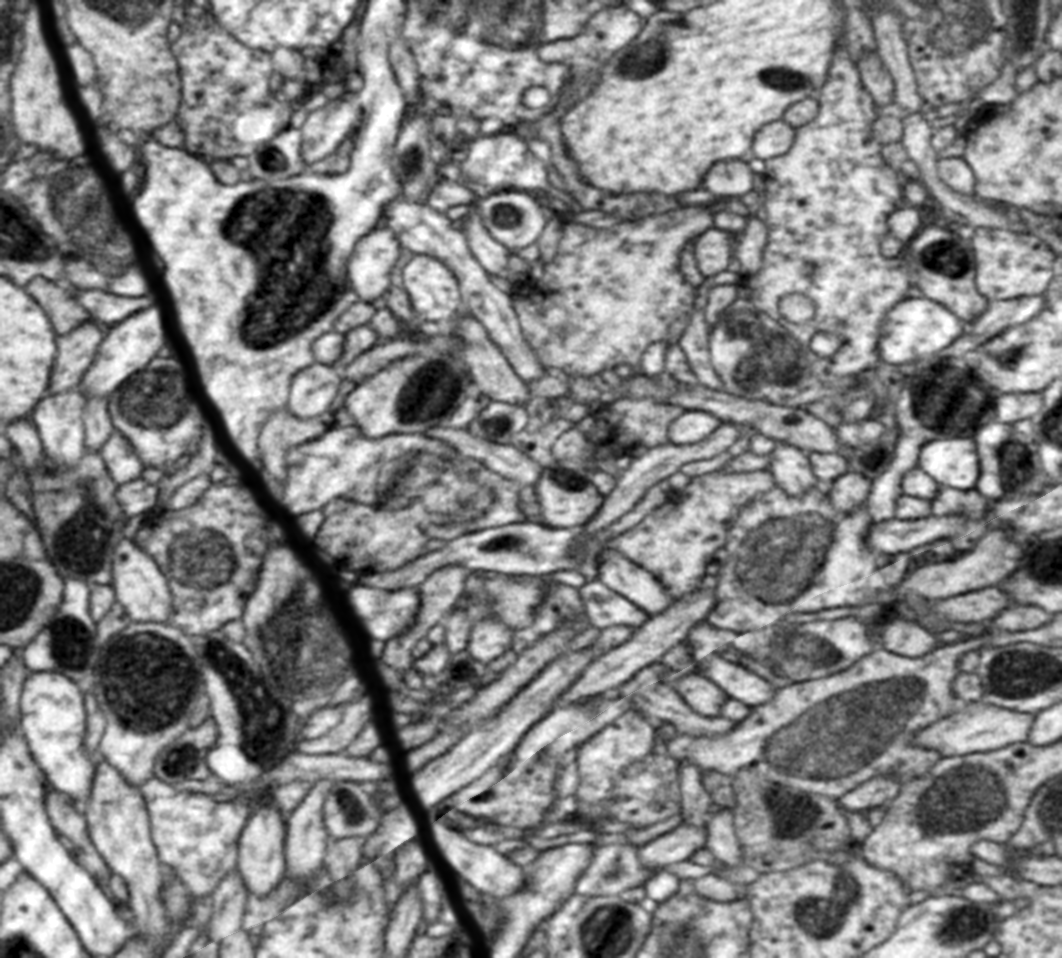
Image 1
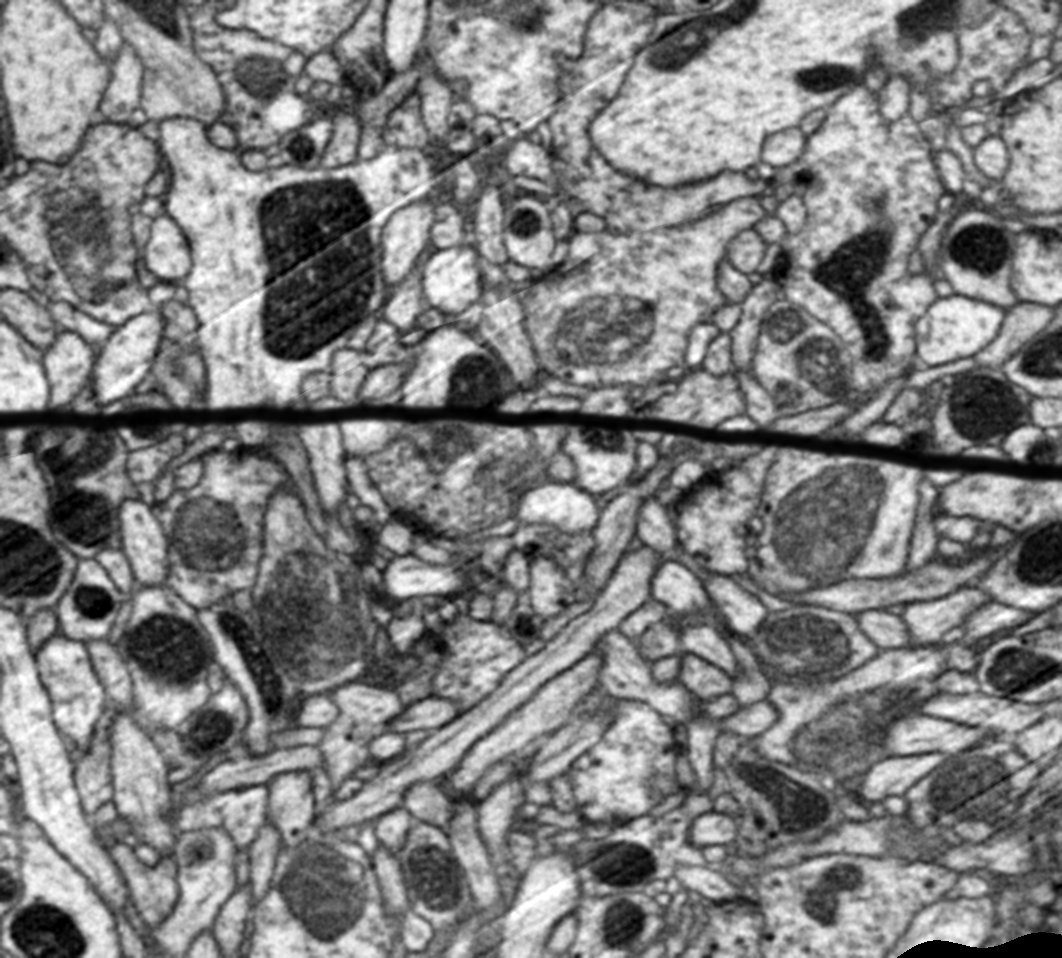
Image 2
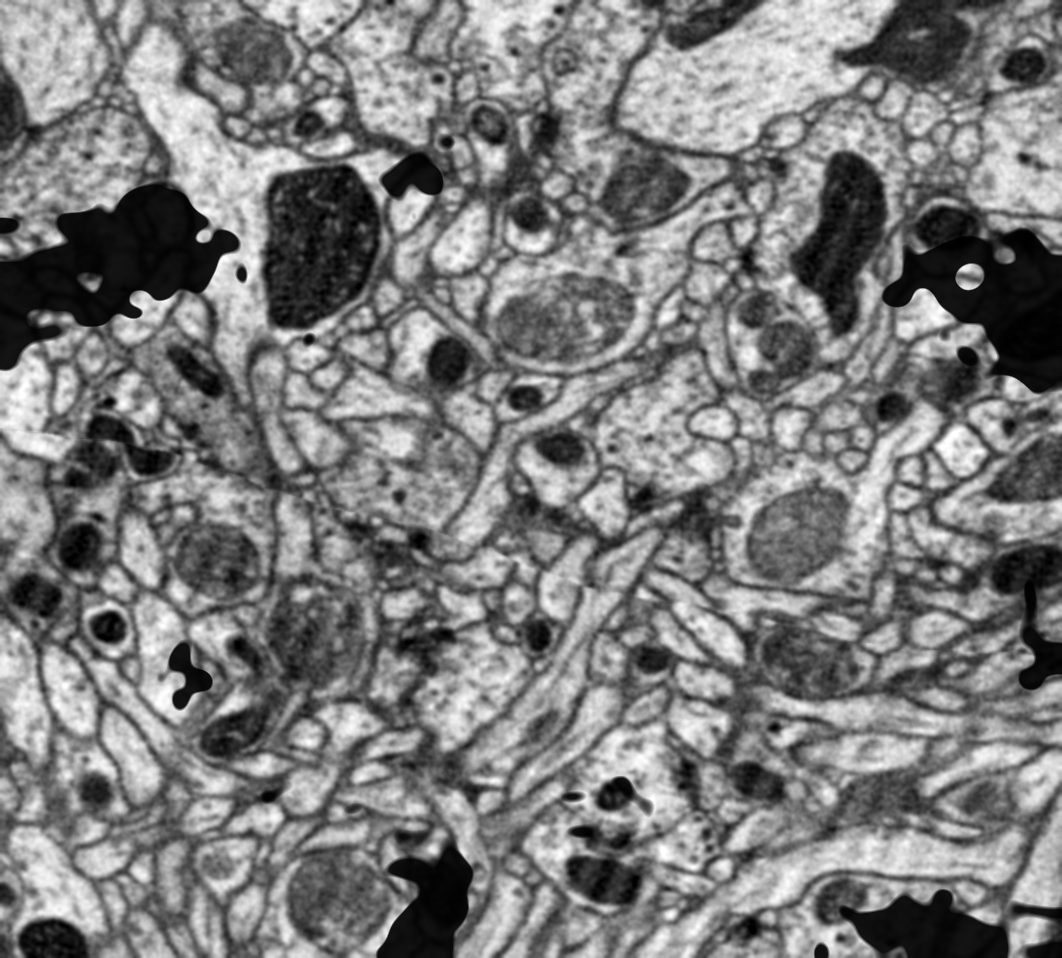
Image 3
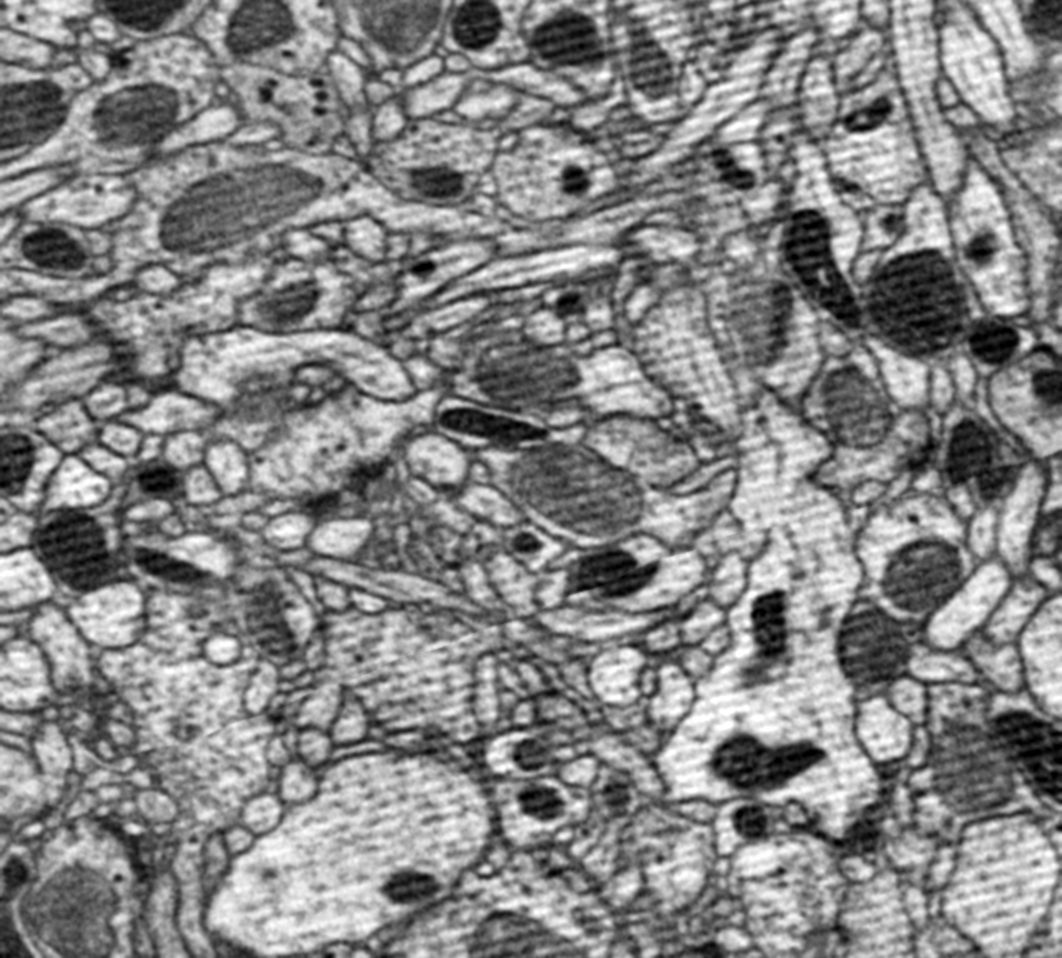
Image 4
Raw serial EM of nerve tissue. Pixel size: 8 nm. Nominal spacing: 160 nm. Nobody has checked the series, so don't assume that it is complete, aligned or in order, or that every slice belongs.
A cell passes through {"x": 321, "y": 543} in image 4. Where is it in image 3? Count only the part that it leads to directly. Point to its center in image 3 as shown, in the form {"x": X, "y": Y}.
{"x": 716, "y": 422}

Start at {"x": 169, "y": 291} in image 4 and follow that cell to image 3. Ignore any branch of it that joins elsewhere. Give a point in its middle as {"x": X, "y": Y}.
{"x": 834, "y": 627}

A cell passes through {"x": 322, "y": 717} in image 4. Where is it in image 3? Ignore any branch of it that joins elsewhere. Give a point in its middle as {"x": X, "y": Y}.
{"x": 714, "y": 244}

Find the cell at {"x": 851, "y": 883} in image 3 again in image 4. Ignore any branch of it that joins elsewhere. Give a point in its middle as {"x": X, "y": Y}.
{"x": 285, "y": 24}

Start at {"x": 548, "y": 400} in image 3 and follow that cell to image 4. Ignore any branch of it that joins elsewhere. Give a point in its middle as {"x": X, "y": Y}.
{"x": 533, "y": 548}

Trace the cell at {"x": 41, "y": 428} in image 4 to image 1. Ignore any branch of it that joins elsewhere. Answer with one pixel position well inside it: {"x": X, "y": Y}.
{"x": 948, "y": 502}

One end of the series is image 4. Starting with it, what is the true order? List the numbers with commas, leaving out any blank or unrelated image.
4, 1, 2, 3

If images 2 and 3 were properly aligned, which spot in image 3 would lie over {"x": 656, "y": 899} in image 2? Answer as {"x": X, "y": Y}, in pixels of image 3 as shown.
{"x": 661, "y": 913}

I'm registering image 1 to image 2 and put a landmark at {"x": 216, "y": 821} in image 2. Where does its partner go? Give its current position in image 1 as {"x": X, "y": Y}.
{"x": 195, "y": 838}

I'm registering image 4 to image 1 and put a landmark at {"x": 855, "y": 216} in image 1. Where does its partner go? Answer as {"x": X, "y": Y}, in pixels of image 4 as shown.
{"x": 157, "y": 733}

